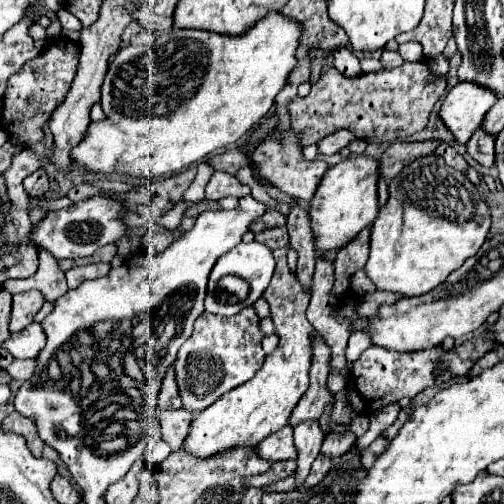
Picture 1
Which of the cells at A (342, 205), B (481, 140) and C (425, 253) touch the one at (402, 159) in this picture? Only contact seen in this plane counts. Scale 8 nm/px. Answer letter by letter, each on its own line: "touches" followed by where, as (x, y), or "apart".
A: touches (378, 168)
B: apart
C: touches (409, 163)

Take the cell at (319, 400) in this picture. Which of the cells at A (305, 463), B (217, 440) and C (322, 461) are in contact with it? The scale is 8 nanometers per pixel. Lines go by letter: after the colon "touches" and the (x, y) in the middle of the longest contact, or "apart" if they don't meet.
A: touches (304, 421)
B: touches (294, 406)
C: apart

